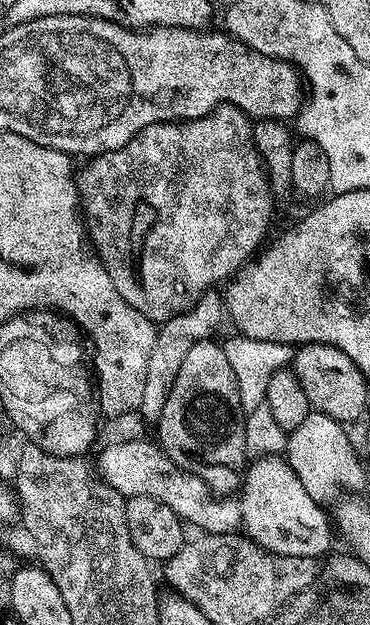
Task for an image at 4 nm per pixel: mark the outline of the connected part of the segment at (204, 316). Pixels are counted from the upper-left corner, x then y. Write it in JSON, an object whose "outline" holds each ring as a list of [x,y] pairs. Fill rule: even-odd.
{"outline":[[[211,290],[192,305],[186,312],[165,321],[158,328],[158,337],[152,346],[152,355],[148,358],[148,374],[144,378],[144,398],[140,401],[138,411],[147,422],[157,422],[164,410],[164,402],[168,402],[168,394],[172,390],[172,382],[176,382],[176,374],[180,374],[180,366],[188,350],[201,340],[211,339],[218,328],[218,323],[224,320],[224,300],[217,291]]]}

